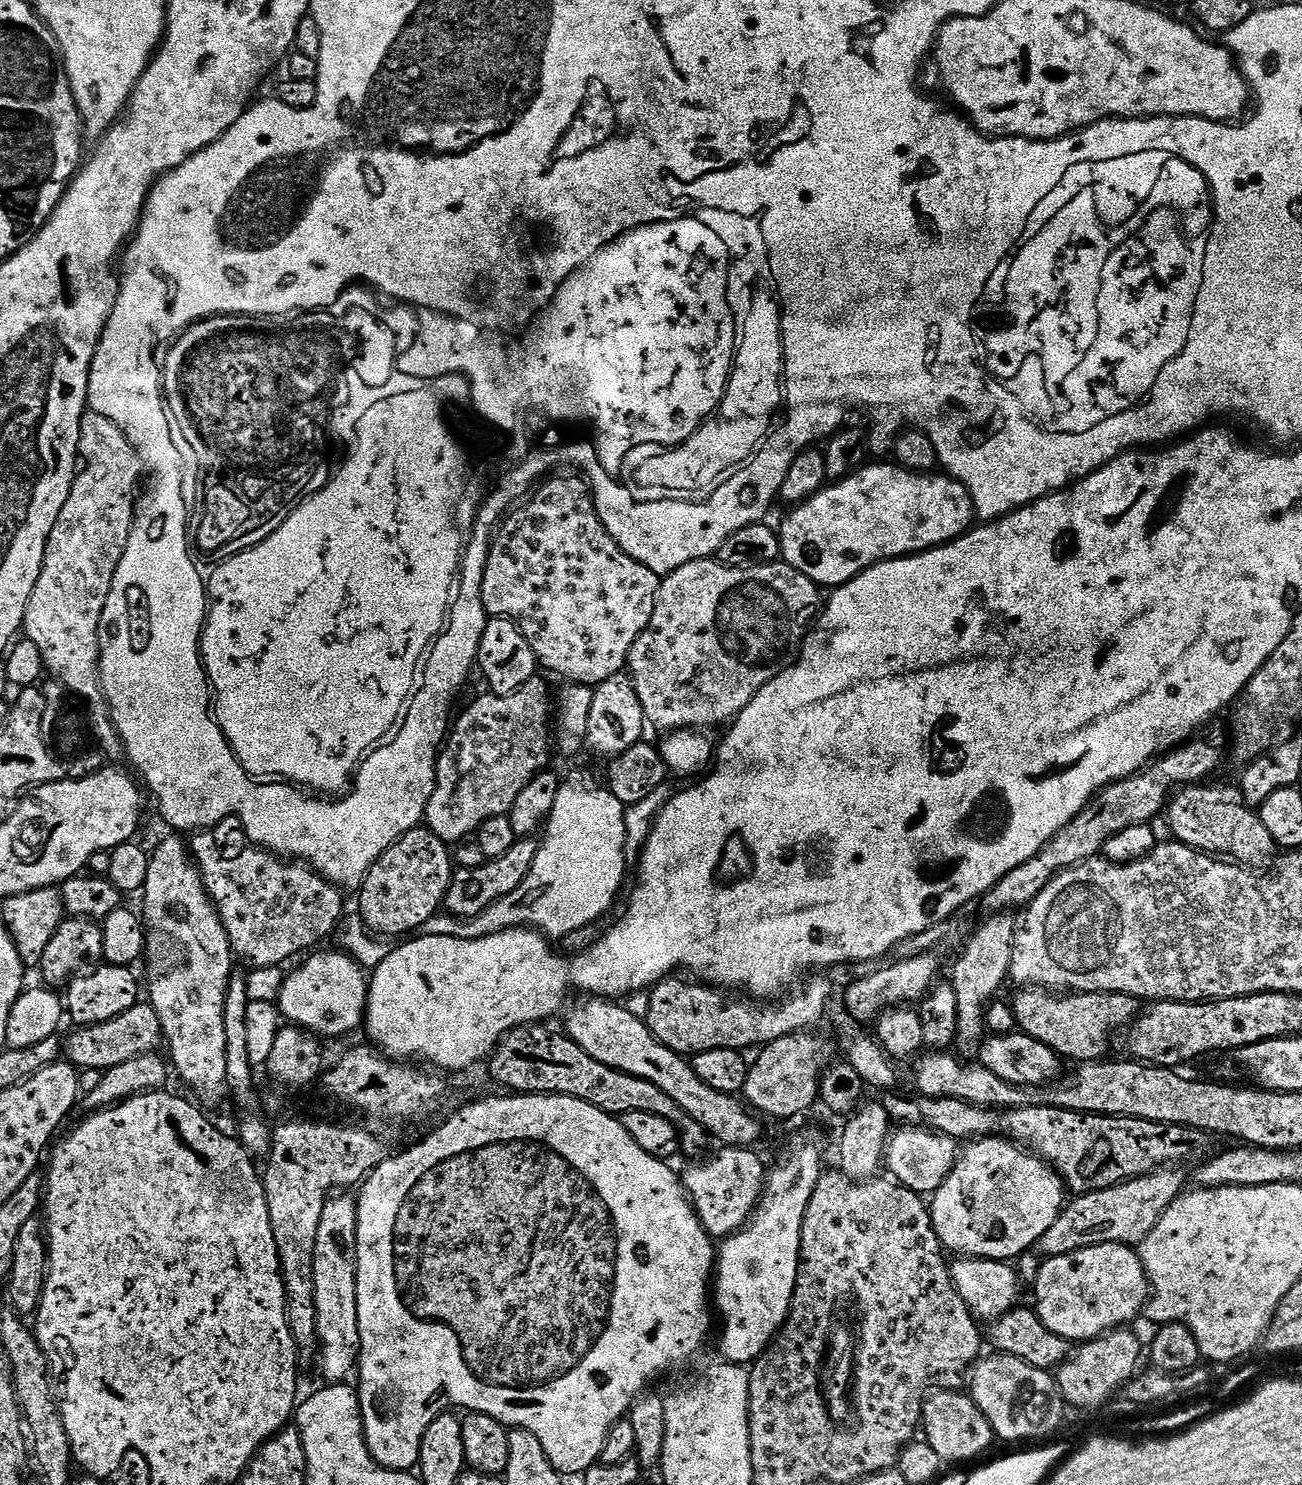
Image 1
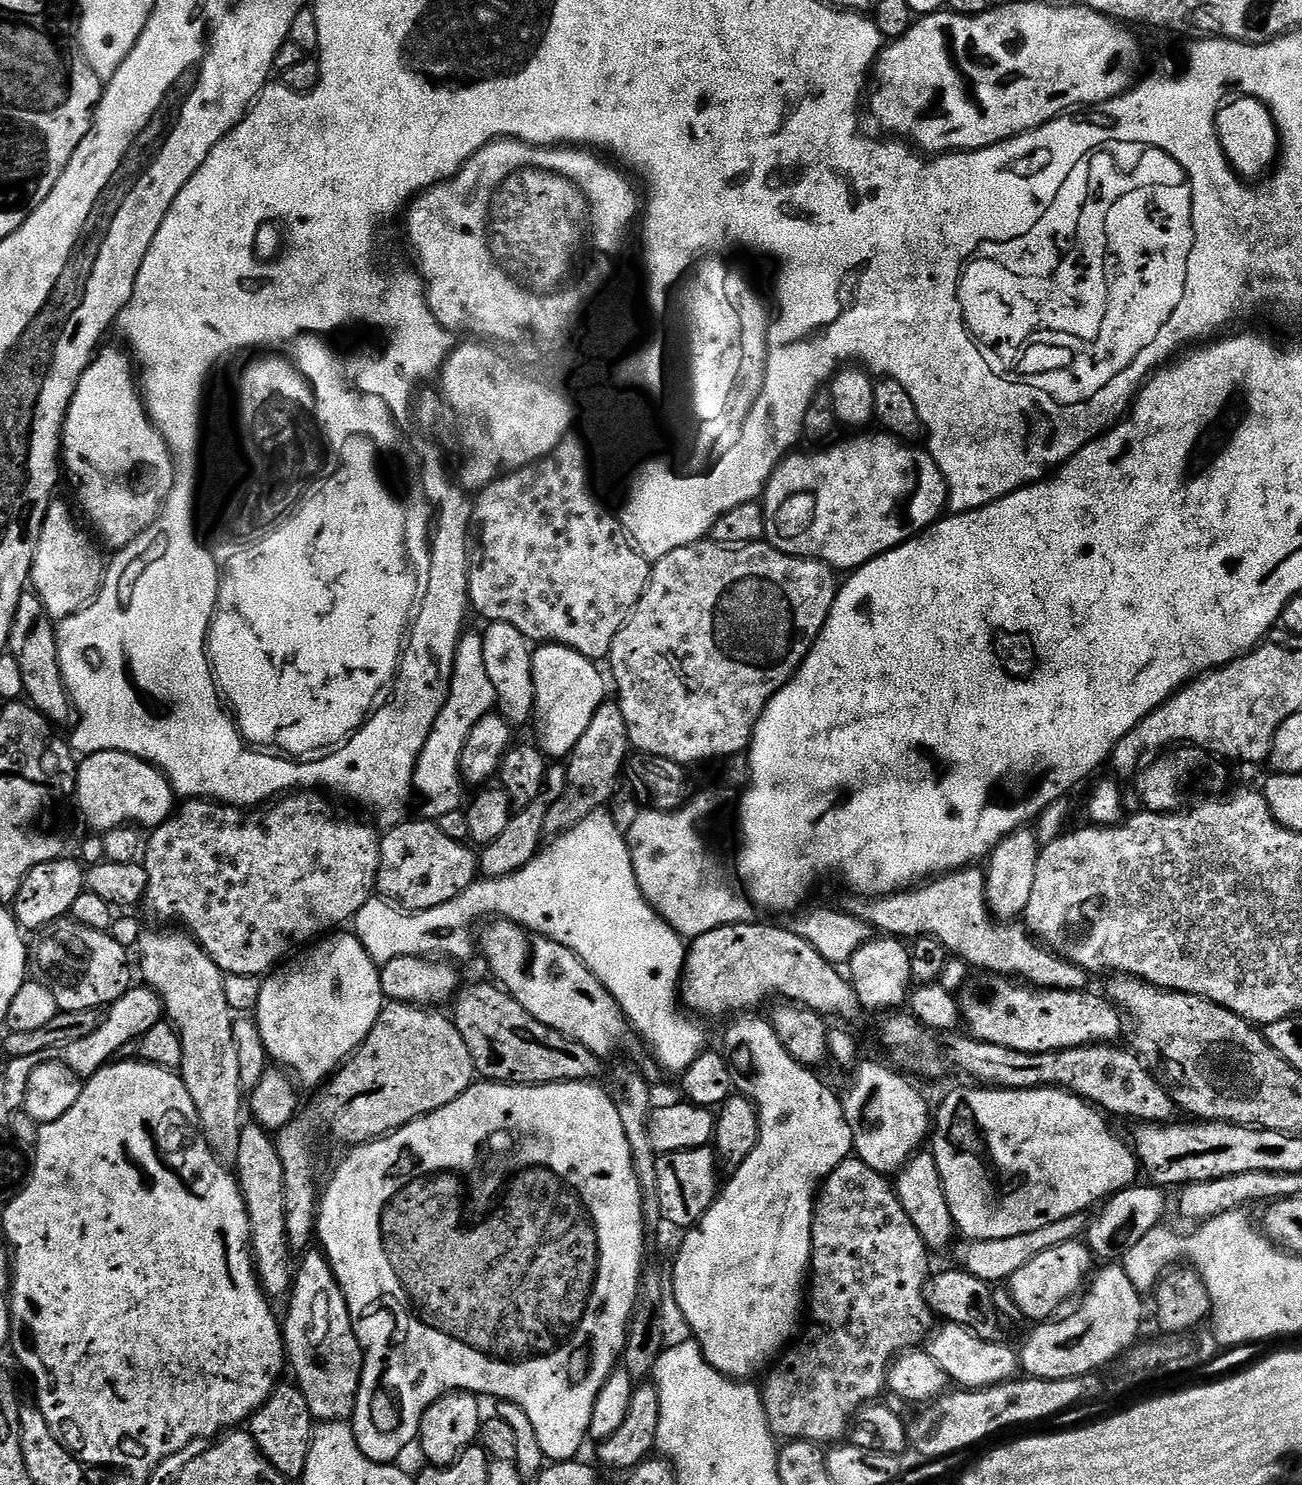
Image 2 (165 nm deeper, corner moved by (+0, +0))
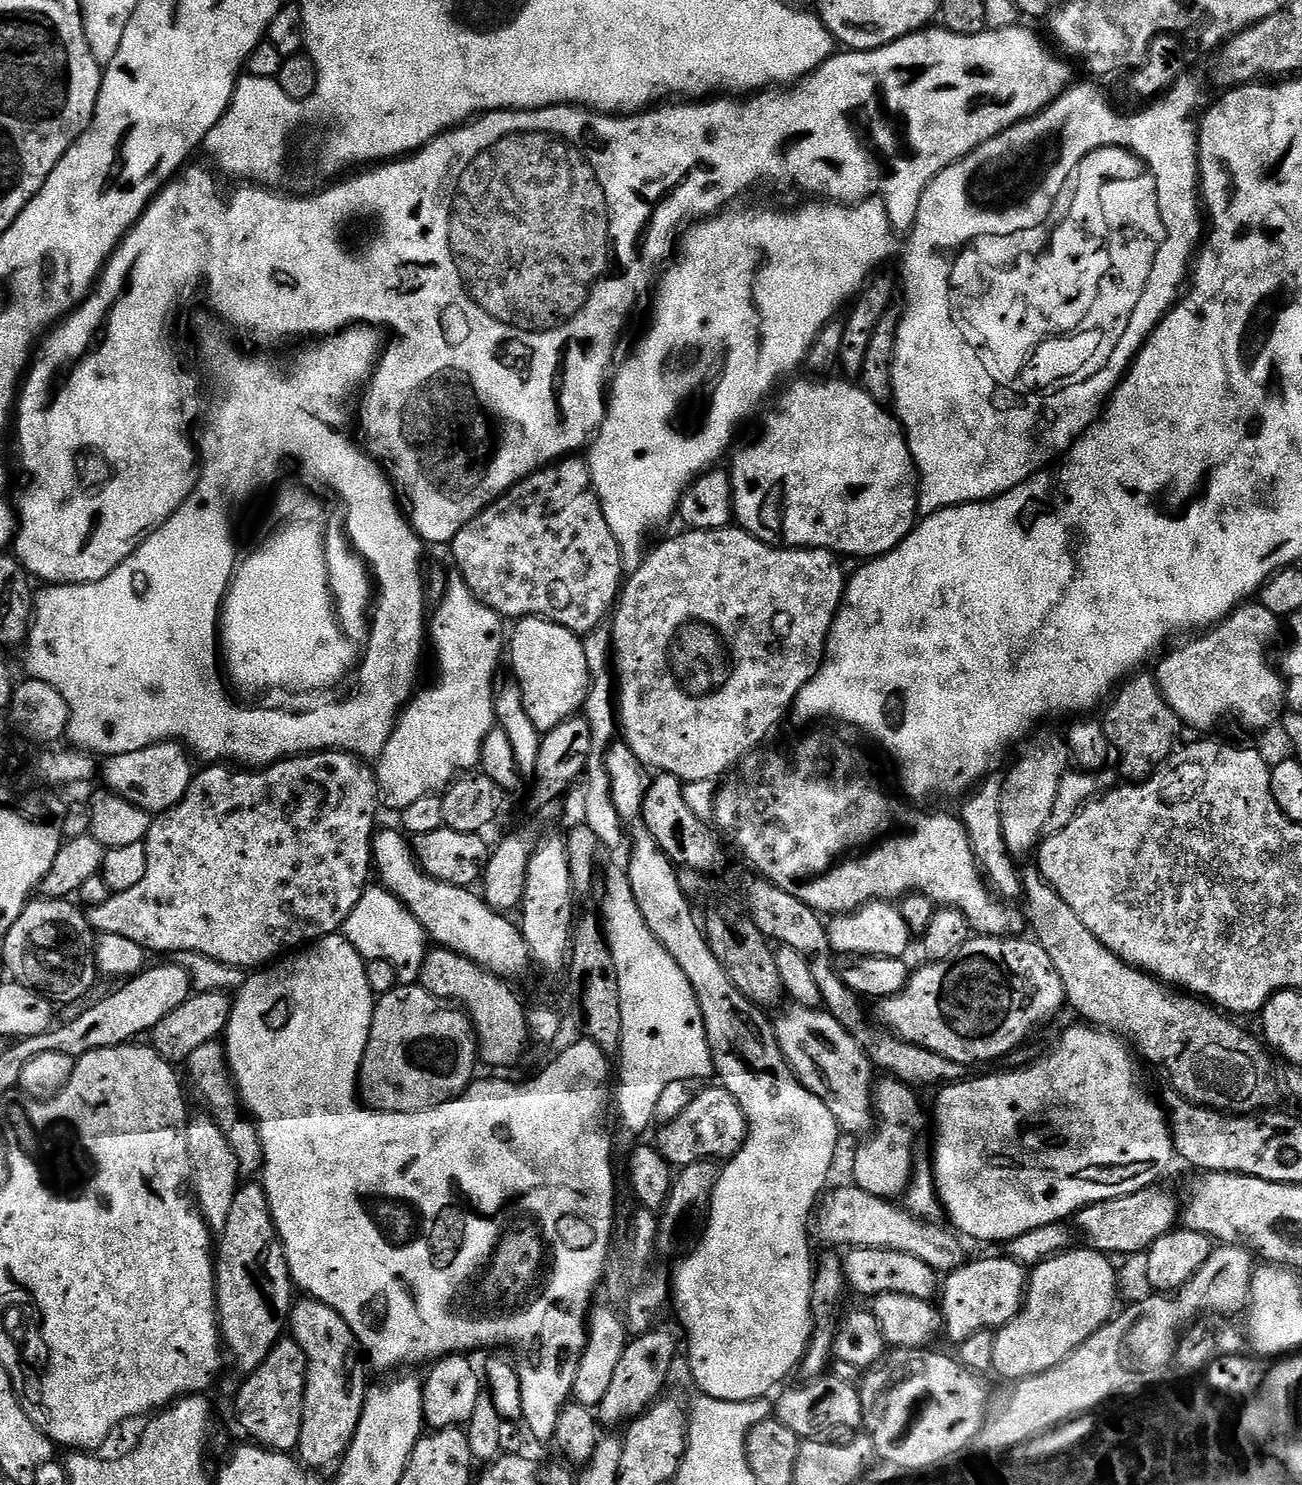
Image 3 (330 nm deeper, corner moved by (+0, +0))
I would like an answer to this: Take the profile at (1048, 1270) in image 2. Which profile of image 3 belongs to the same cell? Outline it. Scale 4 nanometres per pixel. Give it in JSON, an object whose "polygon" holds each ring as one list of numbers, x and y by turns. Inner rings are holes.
{"polygon":[[1004,1254,992,1256,989,1260,976,1260,973,1264,972,1261,966,1262,955,1272,947,1273,945,1280,948,1281,945,1284,943,1281,942,1295,938,1300,943,1335,948,1335,953,1340,953,1345,958,1346,979,1332,1003,1328,1023,1308,1028,1278,1025,1265,1008,1259]]}

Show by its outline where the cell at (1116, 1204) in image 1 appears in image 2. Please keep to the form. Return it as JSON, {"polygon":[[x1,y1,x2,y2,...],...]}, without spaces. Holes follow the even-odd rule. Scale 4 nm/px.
{"polygon":[[1081,1214,1070,1218,1058,1218,1058,1222,1050,1222,1050,1226,1042,1226,1038,1230,1030,1230,1030,1234,1014,1234,1014,1238,994,1238,993,1240,969,1240,965,1239,964,1244,957,1243,955,1263,963,1271,974,1274,983,1284,989,1286,1003,1285,1026,1262,1031,1262,1033,1258,1038,1258,1046,1250,1054,1250,1066,1242,1076,1240,1085,1235,1088,1227,1089,1217]]}

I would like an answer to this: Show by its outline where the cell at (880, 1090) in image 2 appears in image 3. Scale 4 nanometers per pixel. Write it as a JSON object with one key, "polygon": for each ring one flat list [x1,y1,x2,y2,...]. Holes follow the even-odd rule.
{"polygon":[[788,1006,780,1017,775,1017,774,1027,776,1041,788,1065,802,1084,825,1103,841,1131,845,1135,865,1135,874,1124,874,1068,860,1043,827,1010]]}

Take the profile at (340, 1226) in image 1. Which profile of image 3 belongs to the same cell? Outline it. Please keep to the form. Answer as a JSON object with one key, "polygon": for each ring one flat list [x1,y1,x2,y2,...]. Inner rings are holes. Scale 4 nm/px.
{"polygon":[[311,1298,300,1299,295,1301,290,1317,291,1339,308,1358,298,1456,309,1469,324,1468,327,1464,335,1465,350,1446,364,1409,370,1381,364,1373,366,1360,362,1349,348,1323,328,1304]]}

